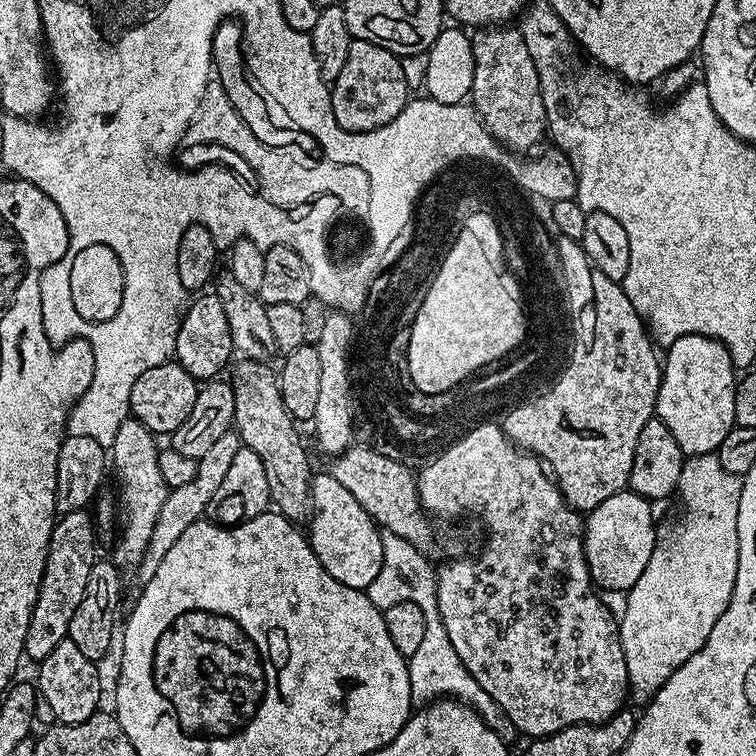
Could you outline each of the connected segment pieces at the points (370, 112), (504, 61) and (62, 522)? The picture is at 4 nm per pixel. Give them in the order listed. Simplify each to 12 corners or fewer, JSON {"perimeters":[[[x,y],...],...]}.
{"perimeters":[[[354,42],[331,81],[338,126],[387,128],[407,106],[401,57]],[[480,26],[470,103],[516,154],[548,131],[519,27]],[[91,511],[65,512],[50,534],[24,656],[68,639],[98,559]]]}

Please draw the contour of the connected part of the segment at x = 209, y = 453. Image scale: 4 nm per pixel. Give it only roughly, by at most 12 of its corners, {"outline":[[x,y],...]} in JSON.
{"outline":[[235,430],[197,460],[193,480],[169,491],[134,573],[158,571],[186,526],[205,519],[241,447]]}

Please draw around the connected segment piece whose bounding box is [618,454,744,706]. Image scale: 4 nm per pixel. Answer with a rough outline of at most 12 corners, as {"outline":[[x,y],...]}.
{"outline":[[685,459],[680,513],[618,620],[647,704],[702,650],[738,574],[743,479]]}

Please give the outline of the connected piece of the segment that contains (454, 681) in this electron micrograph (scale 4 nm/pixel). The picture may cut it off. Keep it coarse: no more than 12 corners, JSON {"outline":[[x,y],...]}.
{"outline":[[385,530],[366,589],[381,610],[426,618],[407,657],[413,701],[469,704],[499,736],[512,723],[462,666],[436,608],[437,569]]}

